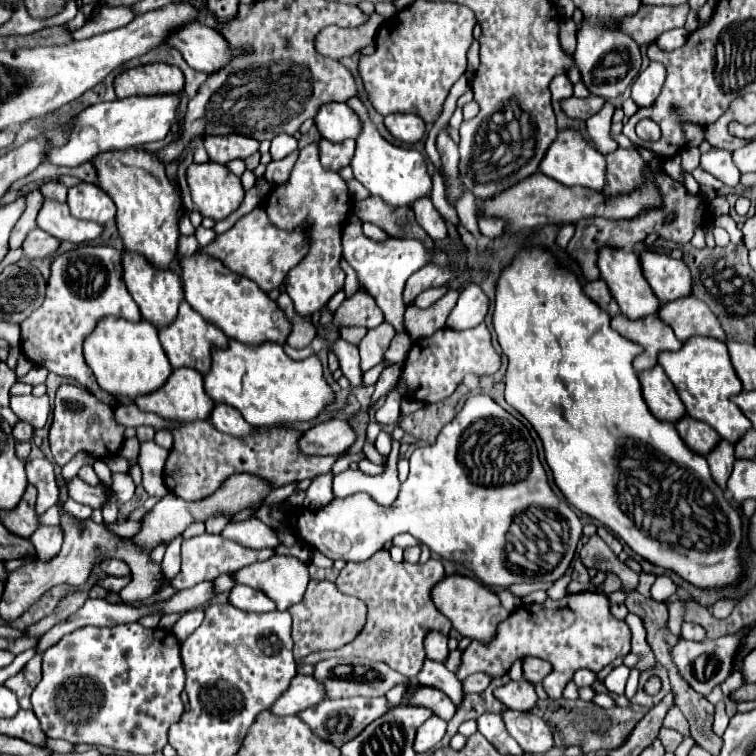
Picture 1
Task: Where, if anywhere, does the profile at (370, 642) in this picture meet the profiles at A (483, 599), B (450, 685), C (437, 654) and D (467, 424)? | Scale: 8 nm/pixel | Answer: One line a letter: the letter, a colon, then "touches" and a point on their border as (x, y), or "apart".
A: touches (435, 604)
B: touches (421, 669)
C: touches (426, 637)
D: touches (365, 559)

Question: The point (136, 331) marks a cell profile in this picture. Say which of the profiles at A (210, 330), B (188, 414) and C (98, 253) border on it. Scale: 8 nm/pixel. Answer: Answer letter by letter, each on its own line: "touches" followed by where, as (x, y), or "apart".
A: touches (163, 349)
B: touches (157, 388)
C: touches (85, 338)

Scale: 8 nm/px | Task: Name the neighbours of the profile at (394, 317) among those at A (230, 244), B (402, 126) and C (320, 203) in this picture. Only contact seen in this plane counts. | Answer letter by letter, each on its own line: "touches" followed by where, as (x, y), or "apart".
A: apart
B: apart
C: touches (342, 235)

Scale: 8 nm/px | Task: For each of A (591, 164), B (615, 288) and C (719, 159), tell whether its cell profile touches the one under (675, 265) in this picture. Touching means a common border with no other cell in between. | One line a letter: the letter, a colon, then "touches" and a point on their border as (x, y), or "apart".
A: apart
B: touches (645, 279)
C: apart

